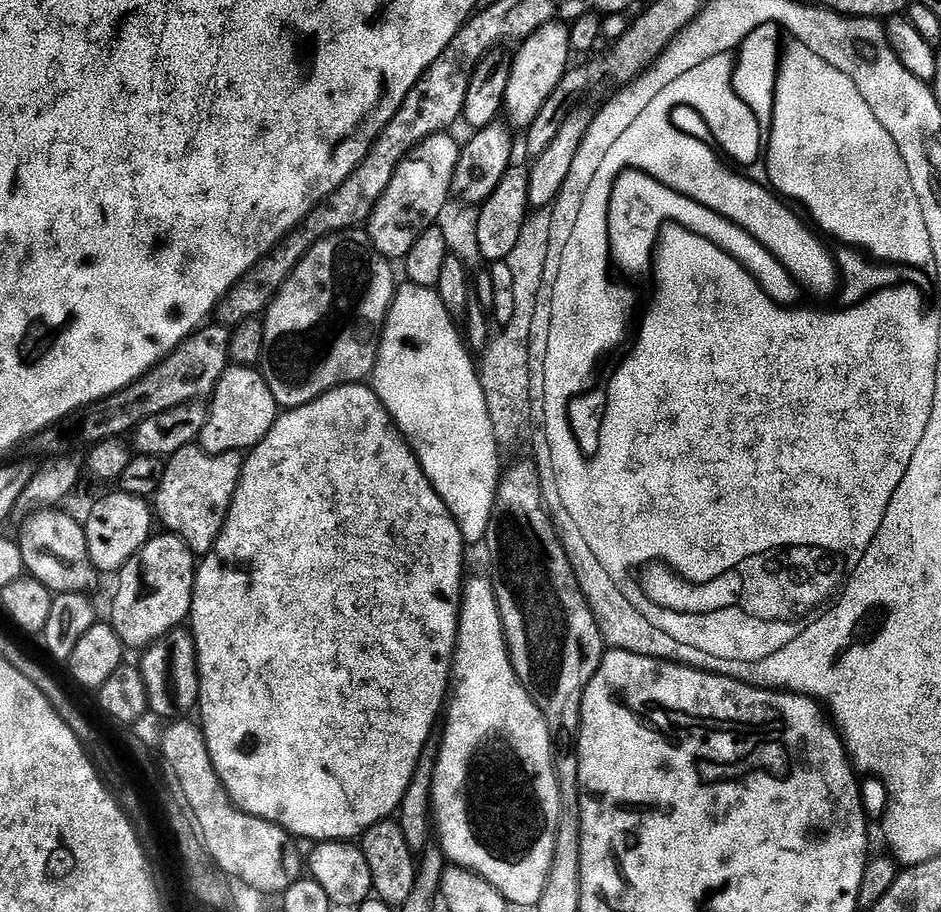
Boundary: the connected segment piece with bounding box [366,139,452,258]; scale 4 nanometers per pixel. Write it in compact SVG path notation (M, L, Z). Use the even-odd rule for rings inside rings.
M428 139L417 145L398 165L388 188L377 201L366 223L369 241L374 243L384 235L400 236L392 240L386 250L389 257L407 257L411 245L429 227L441 219L442 208L449 203L452 191L452 172L448 168L408 168L408 164L420 164L424 160L424 148L428 148Z

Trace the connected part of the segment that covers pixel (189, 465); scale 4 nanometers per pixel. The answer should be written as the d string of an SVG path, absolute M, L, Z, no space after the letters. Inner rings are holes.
M189 446L167 457L163 465L163 476L154 495L154 516L165 524L171 535L177 536L197 558L203 558L216 545L216 537L224 529L228 520L228 511L232 509L232 500L236 497L236 487L240 484L240 475L244 472L245 457L239 452L205 452L199 446Z

